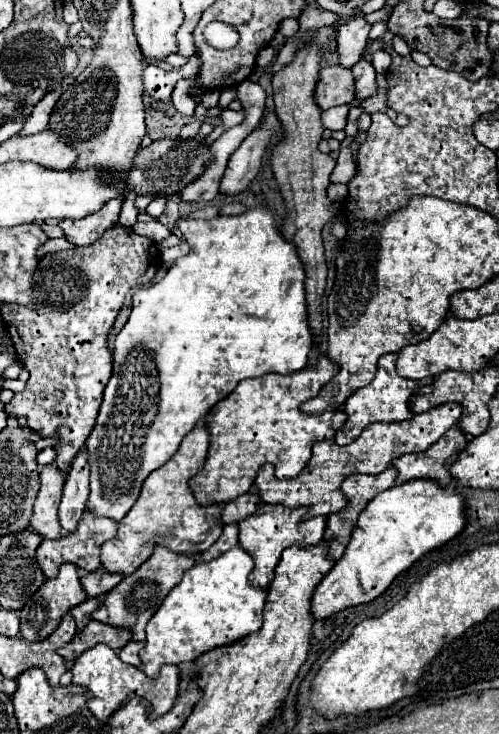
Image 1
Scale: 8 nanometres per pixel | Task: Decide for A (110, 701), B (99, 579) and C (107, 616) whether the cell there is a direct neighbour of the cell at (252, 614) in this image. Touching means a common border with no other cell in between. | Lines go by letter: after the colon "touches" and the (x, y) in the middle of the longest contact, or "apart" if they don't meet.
A: touches (159, 670)
B: apart
C: touches (165, 597)

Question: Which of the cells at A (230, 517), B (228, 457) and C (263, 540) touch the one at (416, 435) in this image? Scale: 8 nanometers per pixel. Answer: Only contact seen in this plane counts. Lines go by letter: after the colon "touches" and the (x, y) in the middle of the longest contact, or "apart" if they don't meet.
A: touches (258, 494)
B: touches (291, 477)
C: touches (296, 508)

